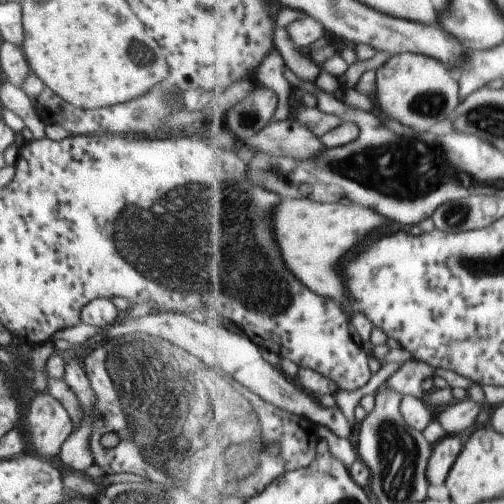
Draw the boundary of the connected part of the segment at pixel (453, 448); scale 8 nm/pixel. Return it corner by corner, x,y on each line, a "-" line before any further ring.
461,434
445,436
442,441
434,445
434,451
428,464
428,479
430,484
443,484
446,482
456,458
464,449
466,436

